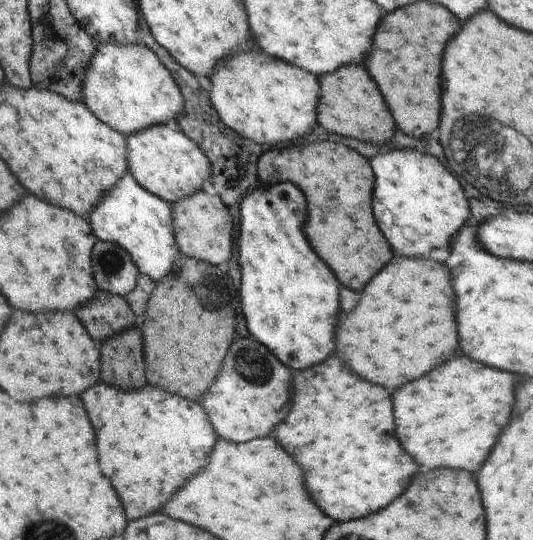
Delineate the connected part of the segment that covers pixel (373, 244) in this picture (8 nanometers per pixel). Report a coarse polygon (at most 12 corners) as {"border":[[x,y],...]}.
{"border":[[328,140],[274,147],[259,184],[305,194],[304,234],[361,291],[395,256],[372,167]]}

